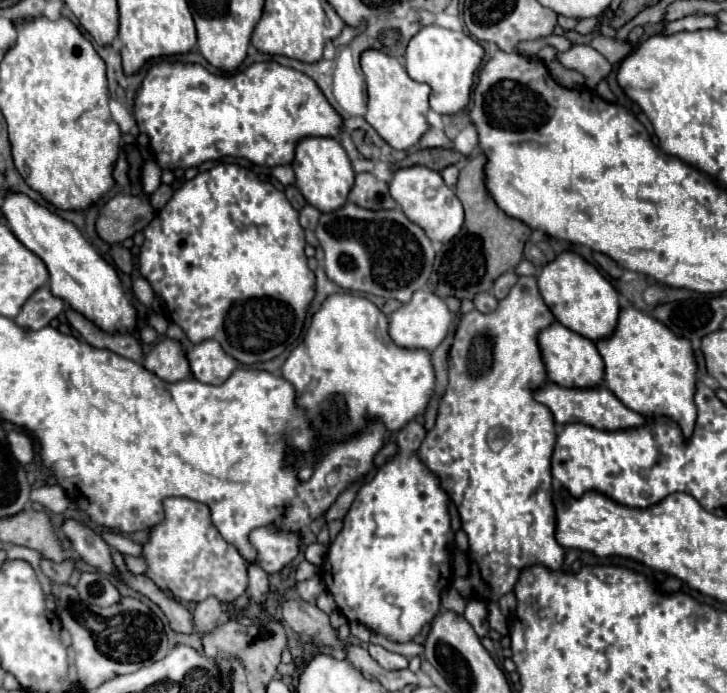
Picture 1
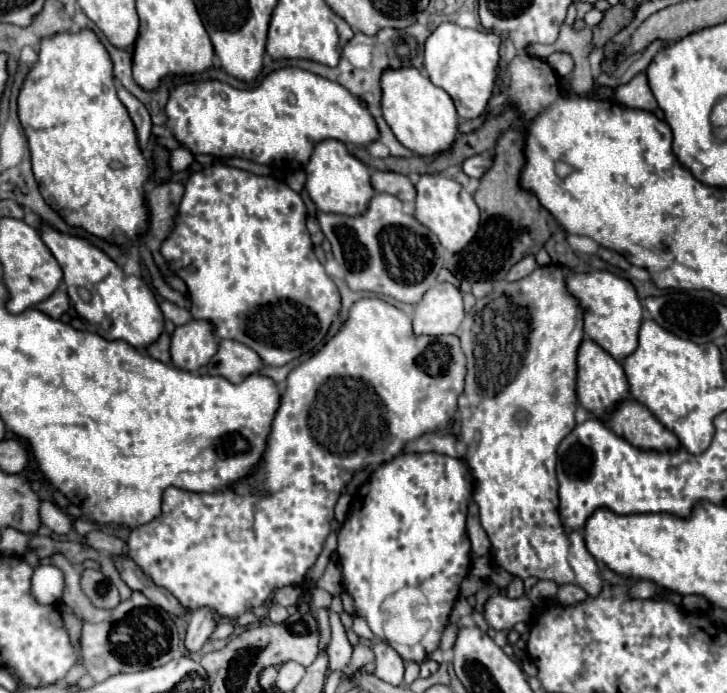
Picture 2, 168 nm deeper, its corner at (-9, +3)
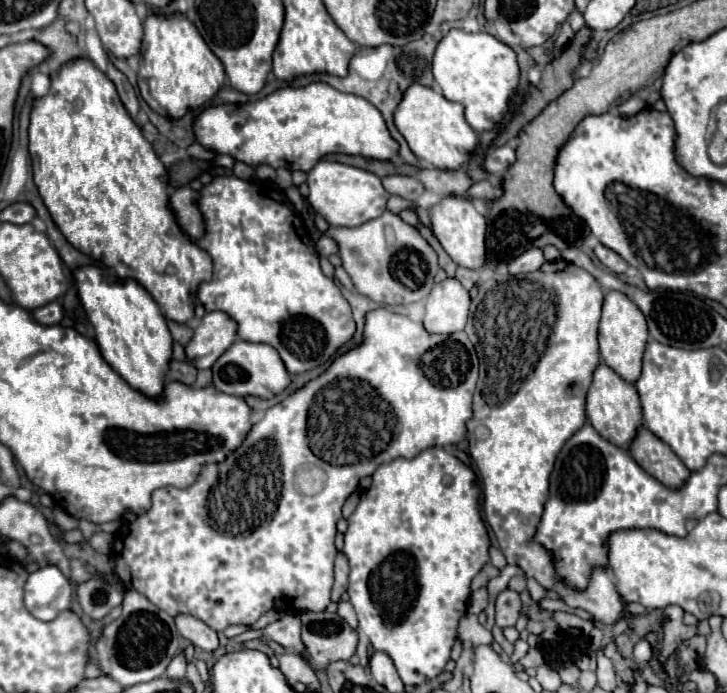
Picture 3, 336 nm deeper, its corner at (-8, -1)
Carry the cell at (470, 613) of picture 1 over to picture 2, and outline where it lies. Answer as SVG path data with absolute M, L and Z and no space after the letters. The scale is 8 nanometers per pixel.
M494 593L490 597L490 601L486 603L484 617L490 627L500 631L500 629L512 629L516 623L526 621L532 615L532 609L534 609L534 605L526 597L510 599L506 595Z

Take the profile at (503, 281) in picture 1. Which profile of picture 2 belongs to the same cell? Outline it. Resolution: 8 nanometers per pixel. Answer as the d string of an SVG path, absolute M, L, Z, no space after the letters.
M528 255L528 257L524 257L522 261L518 261L518 263L508 271L508 277L506 277L506 279L508 279L508 281L518 281L518 279L530 275L536 267L538 267L538 265L536 265L534 255Z

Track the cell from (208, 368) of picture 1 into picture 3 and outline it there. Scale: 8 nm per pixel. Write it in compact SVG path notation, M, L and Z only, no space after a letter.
M235 339L235 343L215 361L211 371L213 371L213 385L219 391L239 397L247 395L273 397L275 393L283 391L291 381L291 375L283 367L279 355L275 355L273 347L267 347L263 343L247 343L243 339Z

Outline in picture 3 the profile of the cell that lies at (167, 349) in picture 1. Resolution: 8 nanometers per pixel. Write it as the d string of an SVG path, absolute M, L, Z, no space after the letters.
M213 311L213 313L205 313L205 317L201 319L201 323L195 327L191 341L185 345L185 359L189 365L193 365L195 369L209 369L221 355L223 351L235 341L235 321L229 319L225 313L221 311Z

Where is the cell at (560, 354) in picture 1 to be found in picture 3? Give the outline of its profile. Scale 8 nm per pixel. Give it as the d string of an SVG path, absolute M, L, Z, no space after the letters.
M599 363L595 373L593 373L593 381L591 381L591 387L587 391L585 409L587 409L589 423L599 431L599 435L603 435L607 441L611 441L623 449L629 447L637 427L643 423L641 403L639 403L639 395L635 391L635 387L631 383L627 383L625 379L621 379L605 363Z

